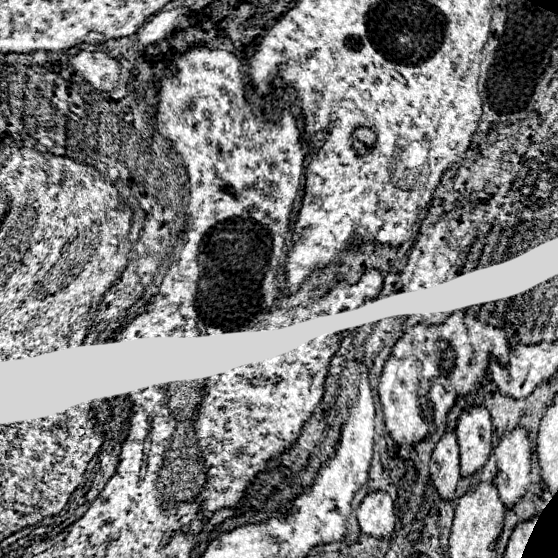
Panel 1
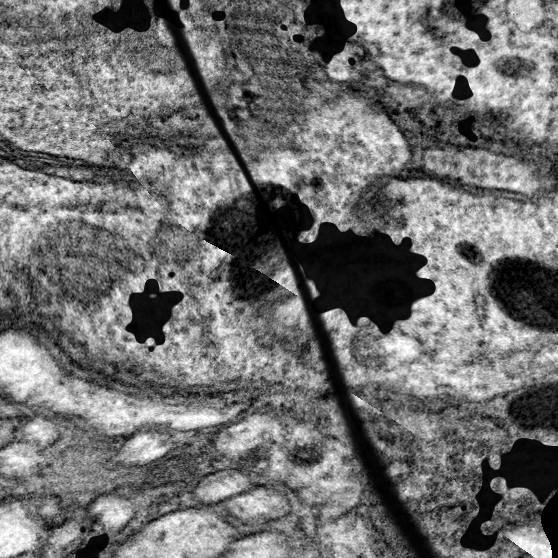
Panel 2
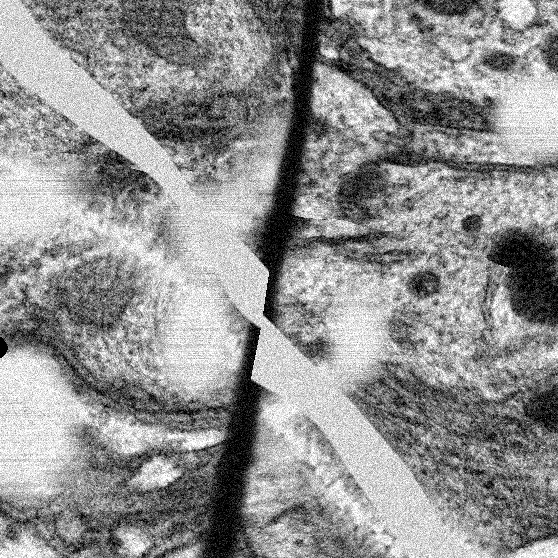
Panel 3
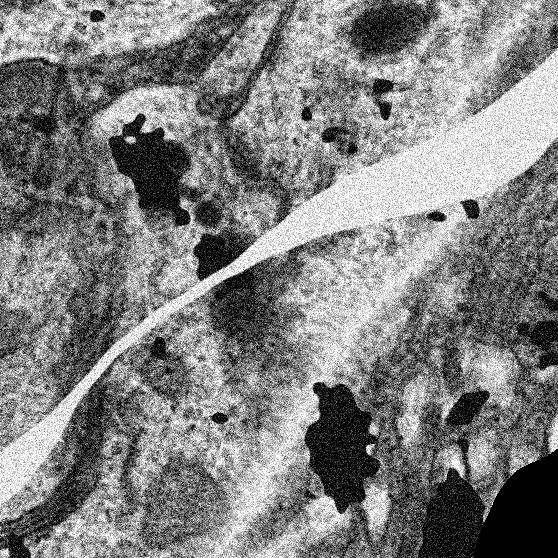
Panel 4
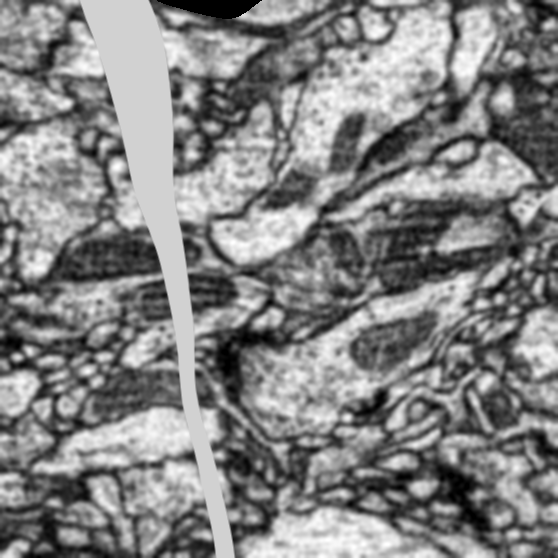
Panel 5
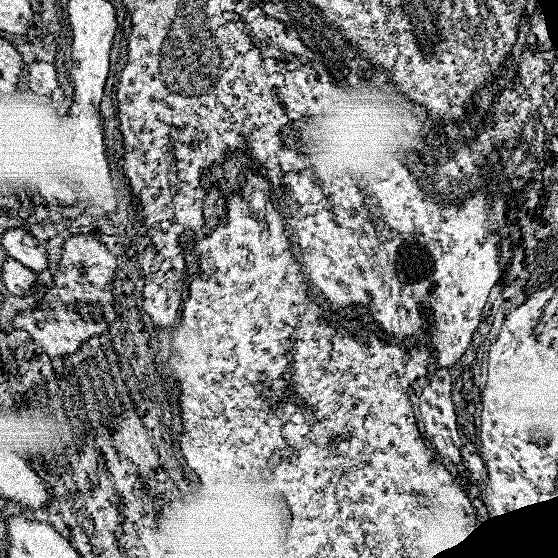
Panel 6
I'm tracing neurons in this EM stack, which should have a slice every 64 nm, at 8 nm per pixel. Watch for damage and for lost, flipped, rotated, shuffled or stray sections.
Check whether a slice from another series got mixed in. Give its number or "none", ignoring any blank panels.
5

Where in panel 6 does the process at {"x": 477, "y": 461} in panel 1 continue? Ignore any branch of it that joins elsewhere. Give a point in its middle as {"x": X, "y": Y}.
{"x": 18, "y": 278}

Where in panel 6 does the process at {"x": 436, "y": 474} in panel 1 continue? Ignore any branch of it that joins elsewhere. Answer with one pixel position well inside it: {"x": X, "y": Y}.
{"x": 20, "y": 245}

